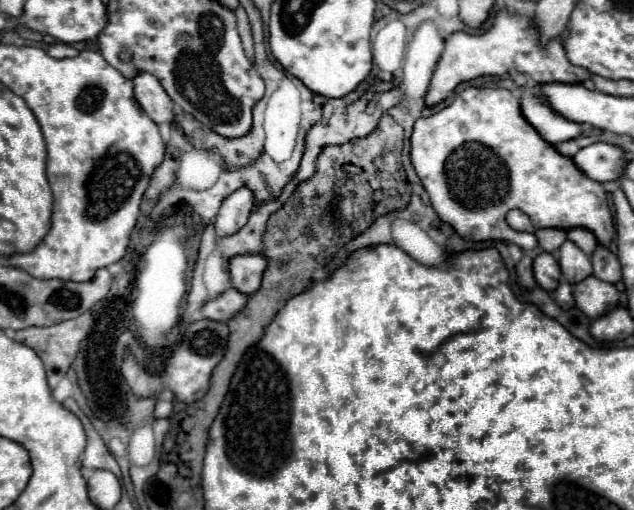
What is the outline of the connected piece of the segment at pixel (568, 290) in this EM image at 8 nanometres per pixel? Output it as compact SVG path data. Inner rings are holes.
M560 281L560 287L556 287L554 291L554 299L560 307L568 309L574 307L574 297L572 297L572 285L568 281Z

